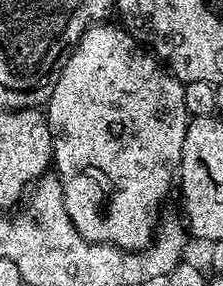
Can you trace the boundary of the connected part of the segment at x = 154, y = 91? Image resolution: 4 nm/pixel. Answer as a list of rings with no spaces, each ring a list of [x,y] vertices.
[[[93,24],[85,30],[84,34],[72,47],[66,64],[62,68],[60,84],[56,89],[52,104],[52,162],[54,173],[59,178],[64,197],[64,212],[74,224],[74,228],[88,242],[104,242],[106,245],[119,246],[124,250],[142,250],[153,245],[153,235],[162,217],[160,205],[168,194],[174,182],[171,178],[177,177],[182,156],[182,142],[186,135],[190,115],[184,99],[184,88],[178,78],[171,73],[141,43],[137,42],[127,30],[119,25]]]

